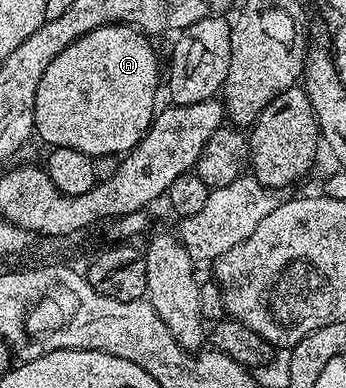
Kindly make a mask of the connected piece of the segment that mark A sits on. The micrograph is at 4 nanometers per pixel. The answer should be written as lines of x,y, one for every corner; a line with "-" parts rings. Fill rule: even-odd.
110,24
63,48
63,52
47,64
47,72
43,72
43,80
39,80
33,121
36,137
41,137
46,147
75,148
90,156
121,156
139,144
153,123
153,105
157,102
157,54
148,41
142,31
132,26

